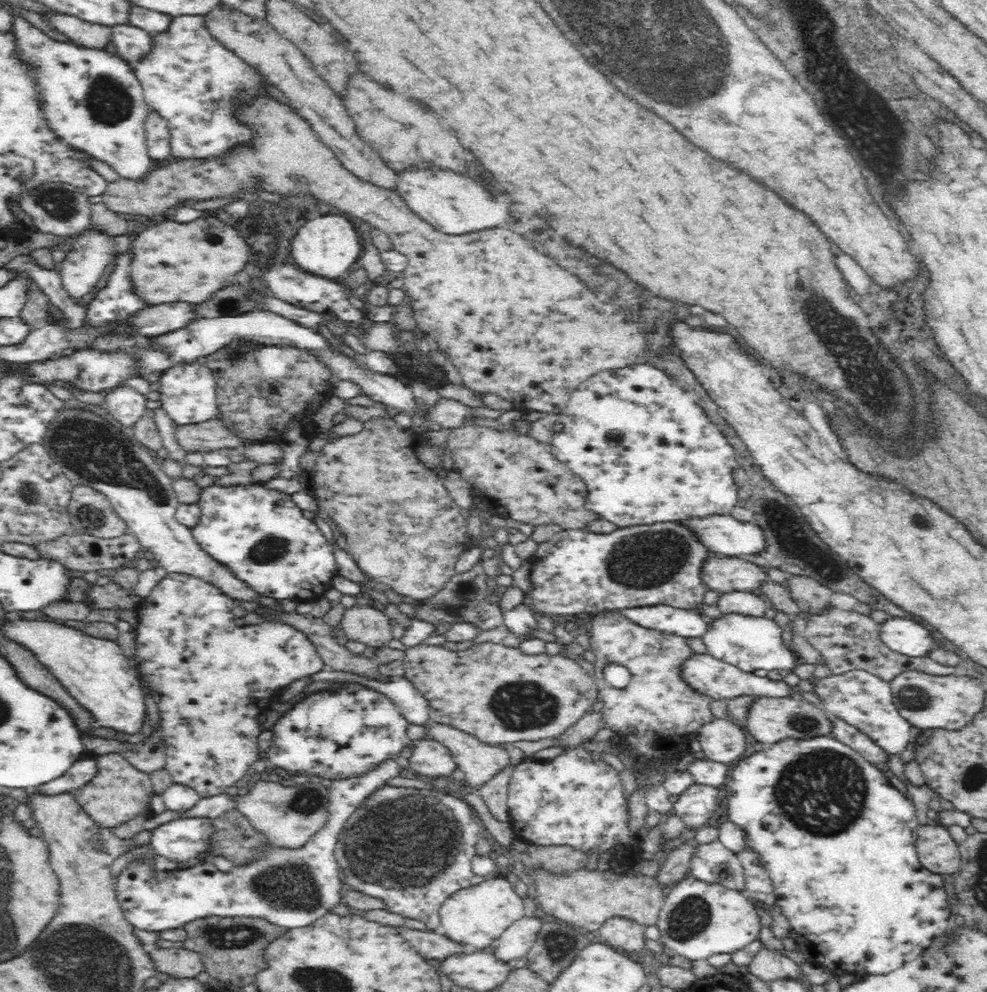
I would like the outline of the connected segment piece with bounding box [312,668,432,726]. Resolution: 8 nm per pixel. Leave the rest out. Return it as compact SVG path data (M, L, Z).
M328 668L314 674L312 678L316 682L344 682L344 684L362 684L366 688L374 688L386 694L396 704L396 708L402 712L402 716L406 716L410 726L426 726L428 722L432 722L428 698L420 688L416 688L406 678L396 678L394 682L380 682L380 680L356 676L352 672L334 672Z

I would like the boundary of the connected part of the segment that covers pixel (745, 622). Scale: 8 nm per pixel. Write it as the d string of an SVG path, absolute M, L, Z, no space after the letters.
M722 614L722 618L710 620L710 626L712 628L702 638L710 656L726 664L738 666L738 670L750 672L750 674L754 674L756 670L768 670L768 672L784 670L788 674L800 672L802 658L790 646L784 644L782 640L784 630L774 620L766 616L752 618L752 616L740 616L740 614L726 614L726 616Z

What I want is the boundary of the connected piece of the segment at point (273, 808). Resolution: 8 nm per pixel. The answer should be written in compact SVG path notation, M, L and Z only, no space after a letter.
M272 778L268 782L260 780L254 788L248 788L240 794L236 810L244 818L248 818L256 830L266 834L268 842L272 842L274 848L300 850L330 820L330 794L328 788L314 782L300 786L292 782L280 782L278 778Z

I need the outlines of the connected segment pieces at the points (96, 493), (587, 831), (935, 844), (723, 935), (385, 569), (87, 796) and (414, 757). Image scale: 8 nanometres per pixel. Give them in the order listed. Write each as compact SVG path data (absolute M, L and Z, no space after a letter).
M74 486L70 496L68 514L72 520L72 530L96 538L118 538L128 534L128 526L112 508L112 502L96 488Z
M576 748L576 750L564 750L556 760L552 762L522 762L518 766L514 766L514 772L512 772L512 778L510 778L510 784L508 784L508 808L510 808L510 826L514 830L514 838L520 838L528 844L534 844L534 846L562 846L562 844L568 844L576 850L584 850L586 854L592 852L592 850L600 850L600 858L602 854L606 854L606 850L614 850L614 856L624 862L626 866L630 866L632 862L636 862L640 858L640 840L636 840L636 836L630 836L630 828L628 828L628 822L630 822L630 812L628 812L628 798L624 796L624 786L622 786L622 774L618 770L614 770L610 764L606 764L602 760L602 750L596 750L596 752L588 752L586 748Z
M926 824L918 828L920 862L934 874L954 876L962 864L960 846L946 826Z
M686 876L664 898L656 926L660 928L660 942L672 956L686 956L696 962L714 954L736 954L748 944L758 942L762 924L756 912L754 900L742 892Z
M386 416L364 422L364 430L354 436L324 444L308 478L312 480L318 504L336 522L346 540L346 552L360 572L382 586L390 586L390 590L400 596L426 602L438 596L456 576L460 556L474 544L470 520L460 516L460 506L448 496L446 470L458 470L458 452L454 452L448 442L430 444L430 440L426 440L426 430L416 432L412 428L402 428L392 416Z
M106 754L96 758L98 762L98 776L86 784L84 788L72 792L80 804L80 808L100 826L106 830L118 828L136 816L148 810L150 798L156 794L152 788L152 776L138 770L134 764L126 760L124 754Z
M418 740L412 742L406 760L410 762L412 774L424 774L428 778L448 778L458 762L450 754L450 750L436 740Z

